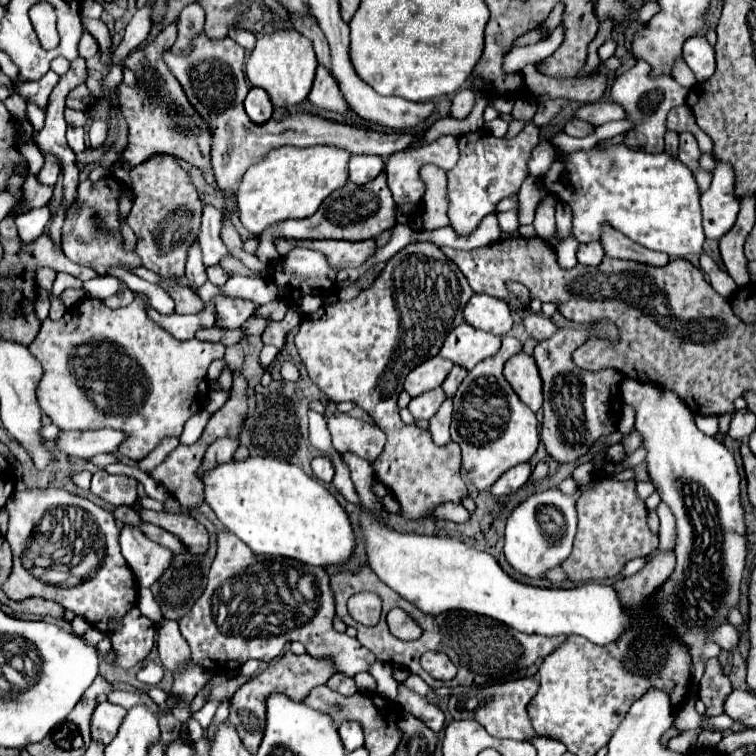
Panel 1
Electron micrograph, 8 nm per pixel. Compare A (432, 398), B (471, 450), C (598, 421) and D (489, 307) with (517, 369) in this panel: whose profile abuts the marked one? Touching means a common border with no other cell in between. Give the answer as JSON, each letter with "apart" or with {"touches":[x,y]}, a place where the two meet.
{"A":"apart","B":{"touches":[511,385]},"C":{"touches":[541,379]},"D":"apart"}

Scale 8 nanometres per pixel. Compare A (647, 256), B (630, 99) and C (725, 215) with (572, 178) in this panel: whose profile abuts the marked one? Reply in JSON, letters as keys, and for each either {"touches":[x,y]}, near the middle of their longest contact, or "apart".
{"A":{"touches":[632,240]},"B":{"touches":[642,150]},"C":{"touches":[702,217]}}

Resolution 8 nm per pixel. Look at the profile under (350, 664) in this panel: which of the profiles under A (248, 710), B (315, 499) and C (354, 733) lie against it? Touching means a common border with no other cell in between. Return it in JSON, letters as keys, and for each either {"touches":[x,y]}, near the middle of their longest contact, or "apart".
{"A":{"touches":[323,659]},"B":{"touches":[276,555]},"C":"apart"}

